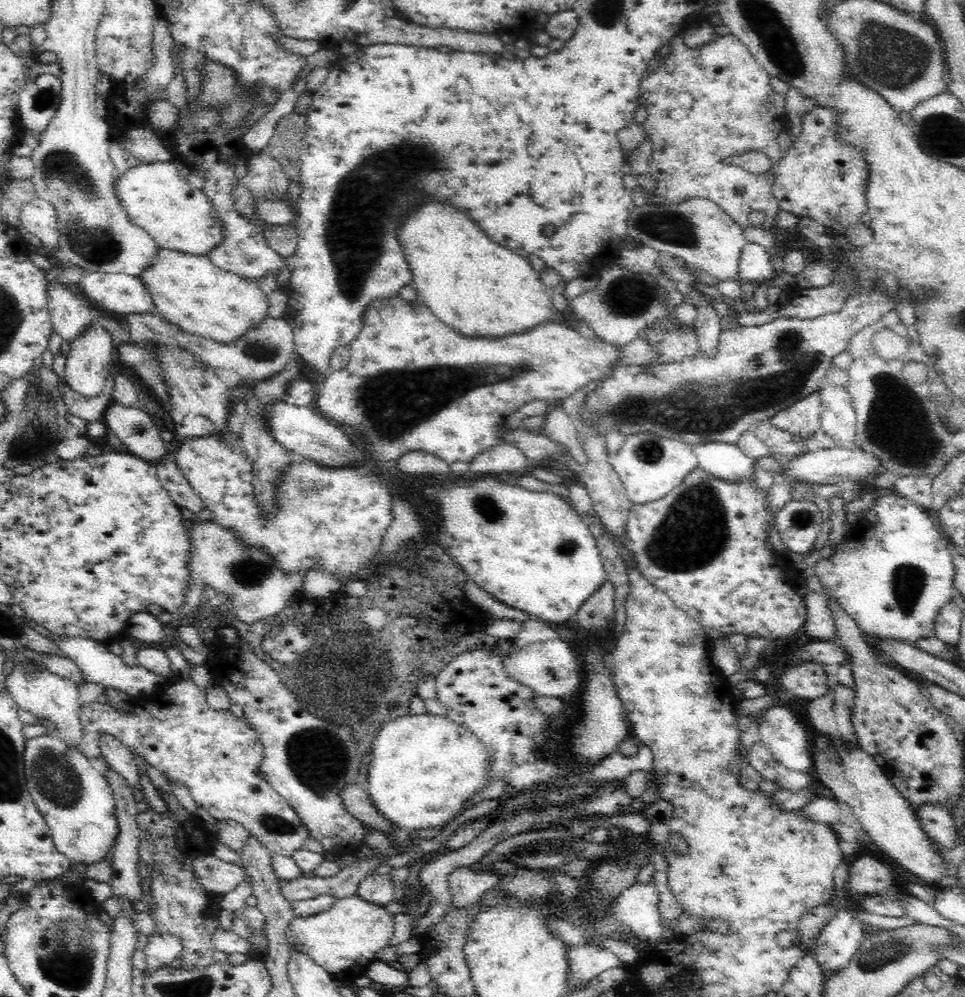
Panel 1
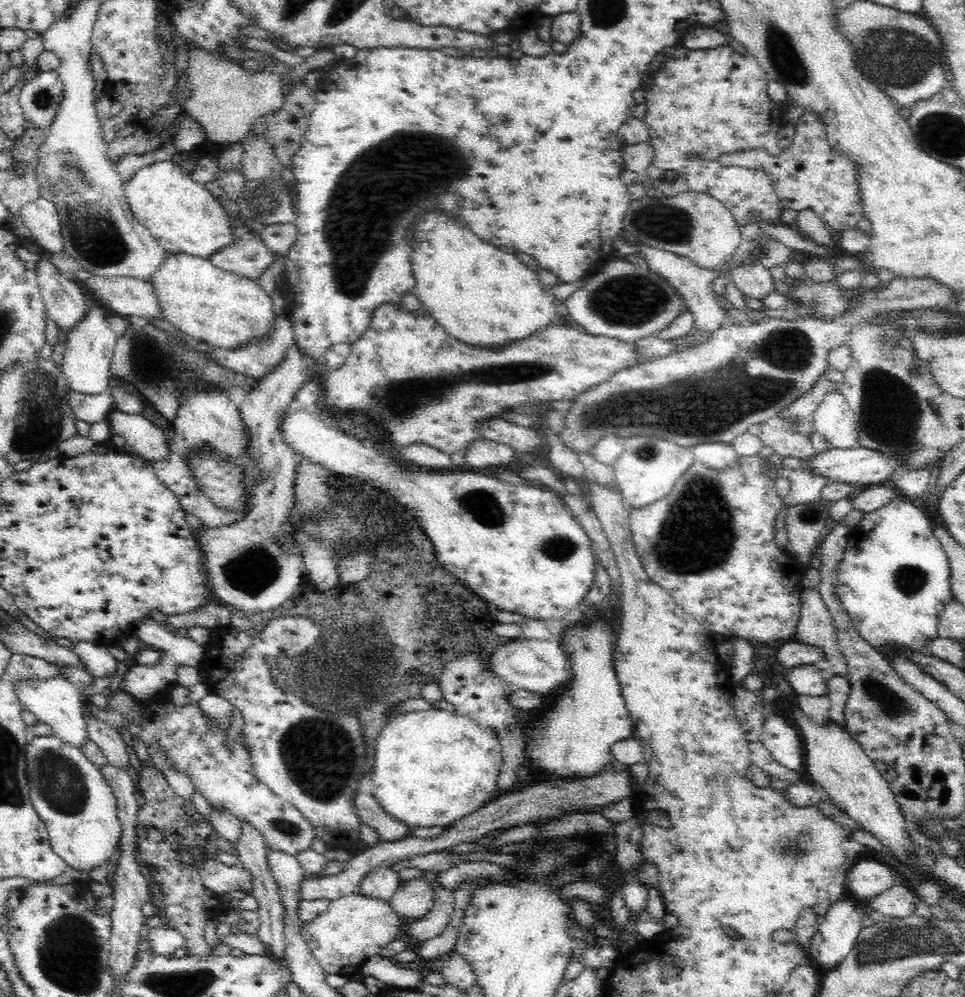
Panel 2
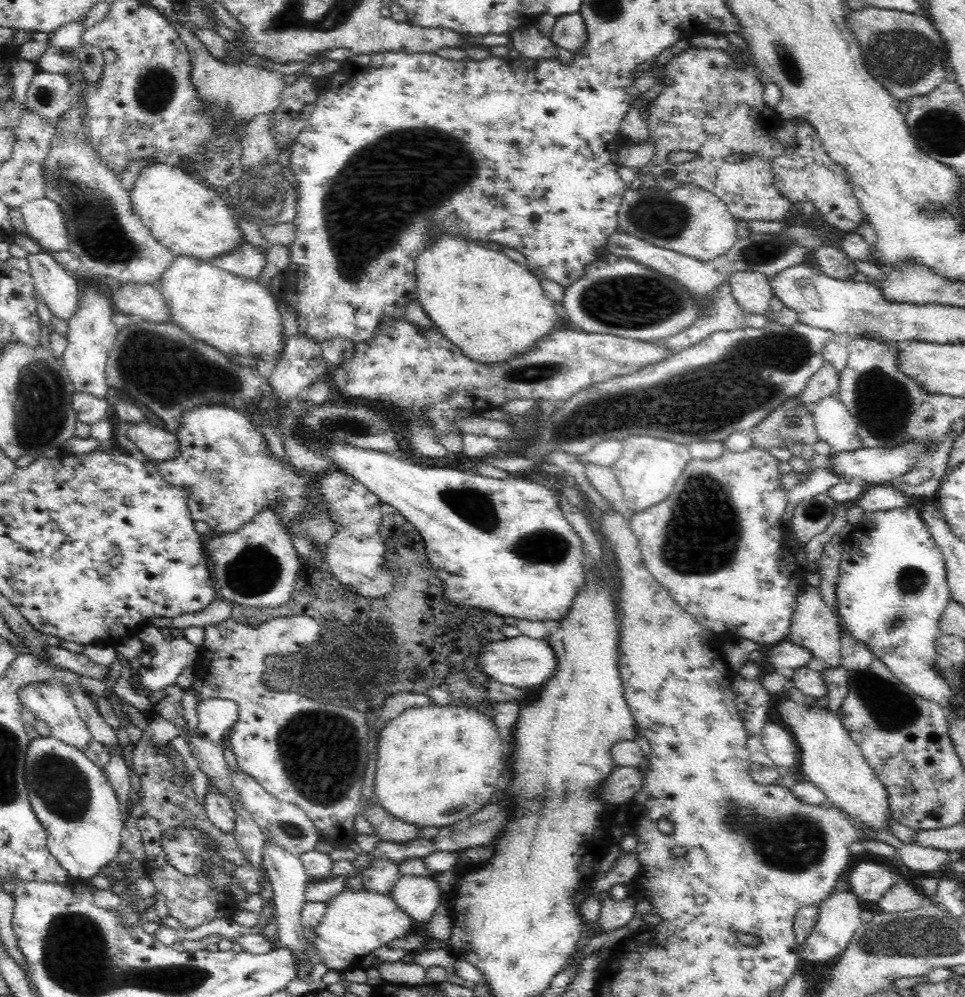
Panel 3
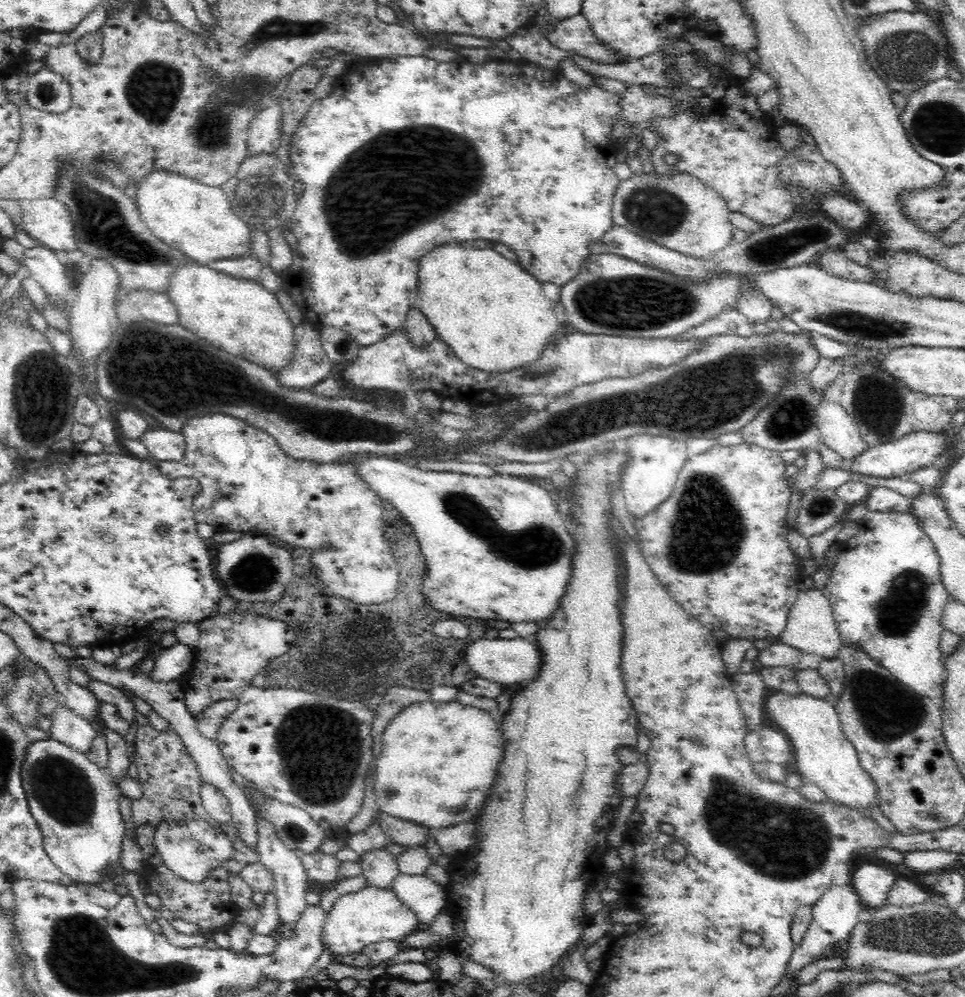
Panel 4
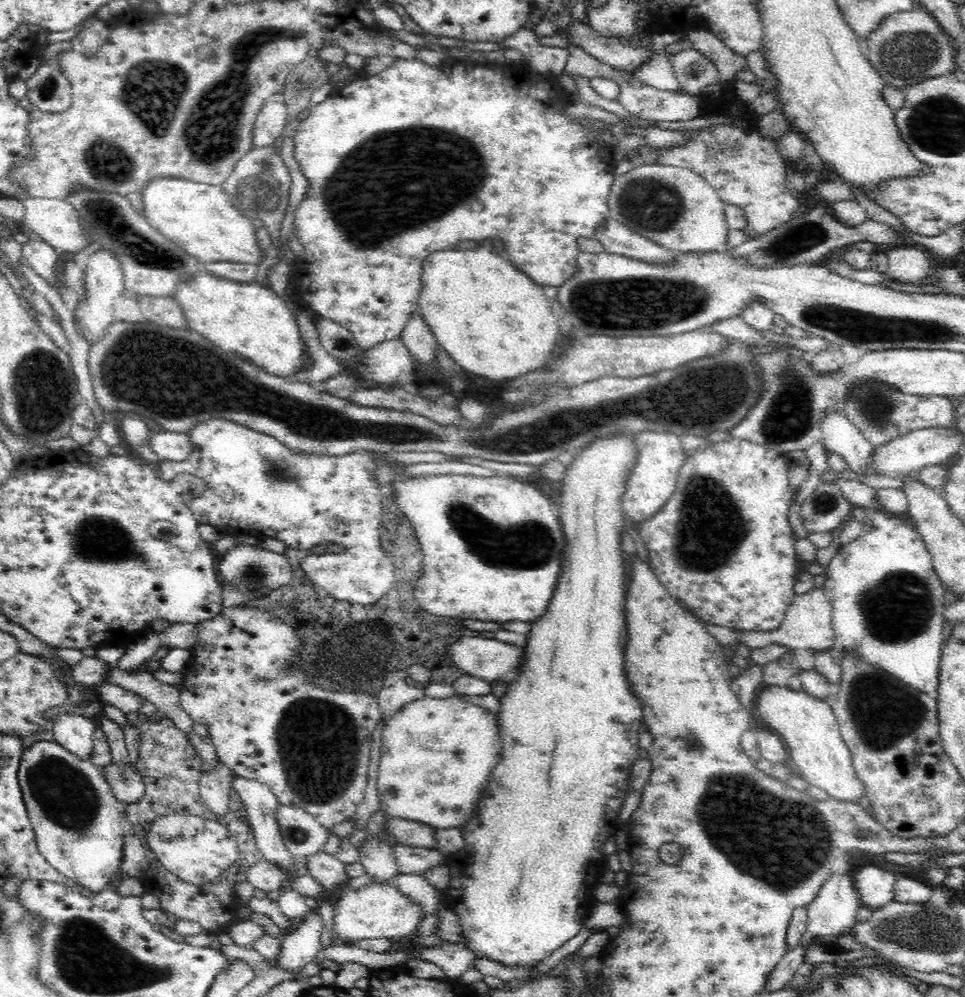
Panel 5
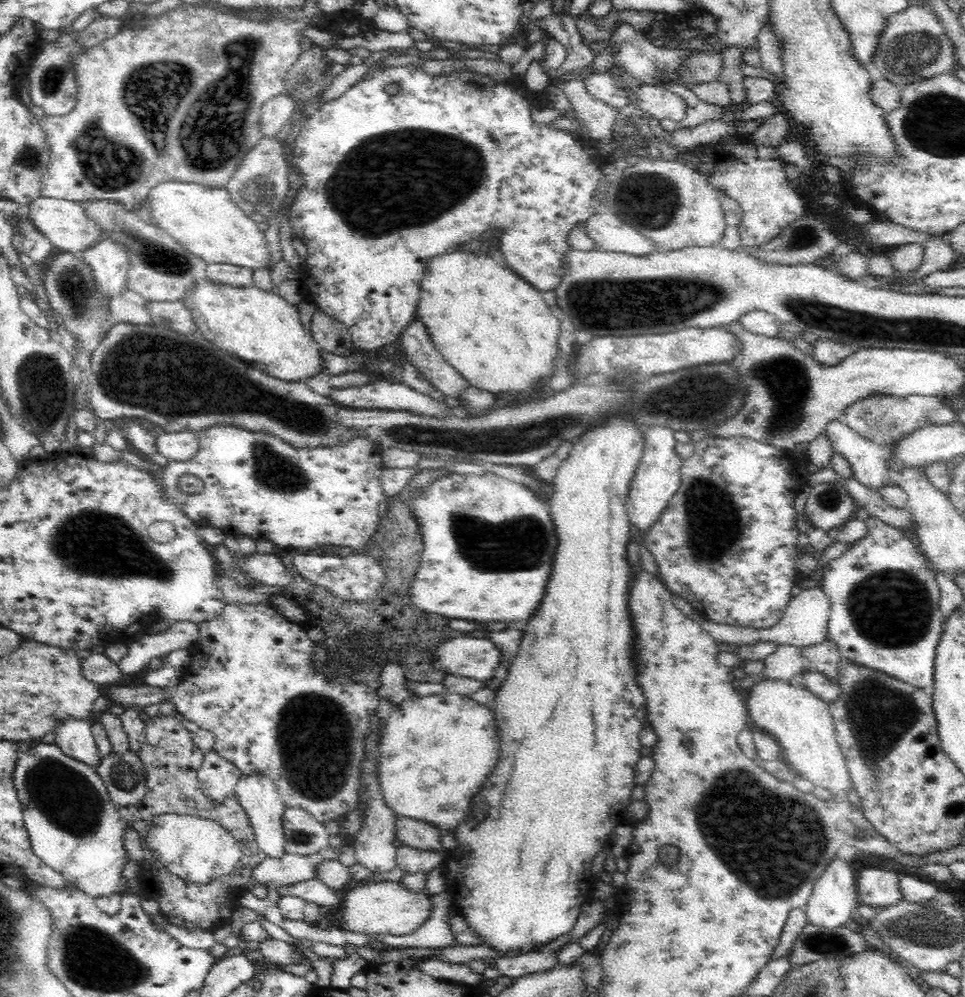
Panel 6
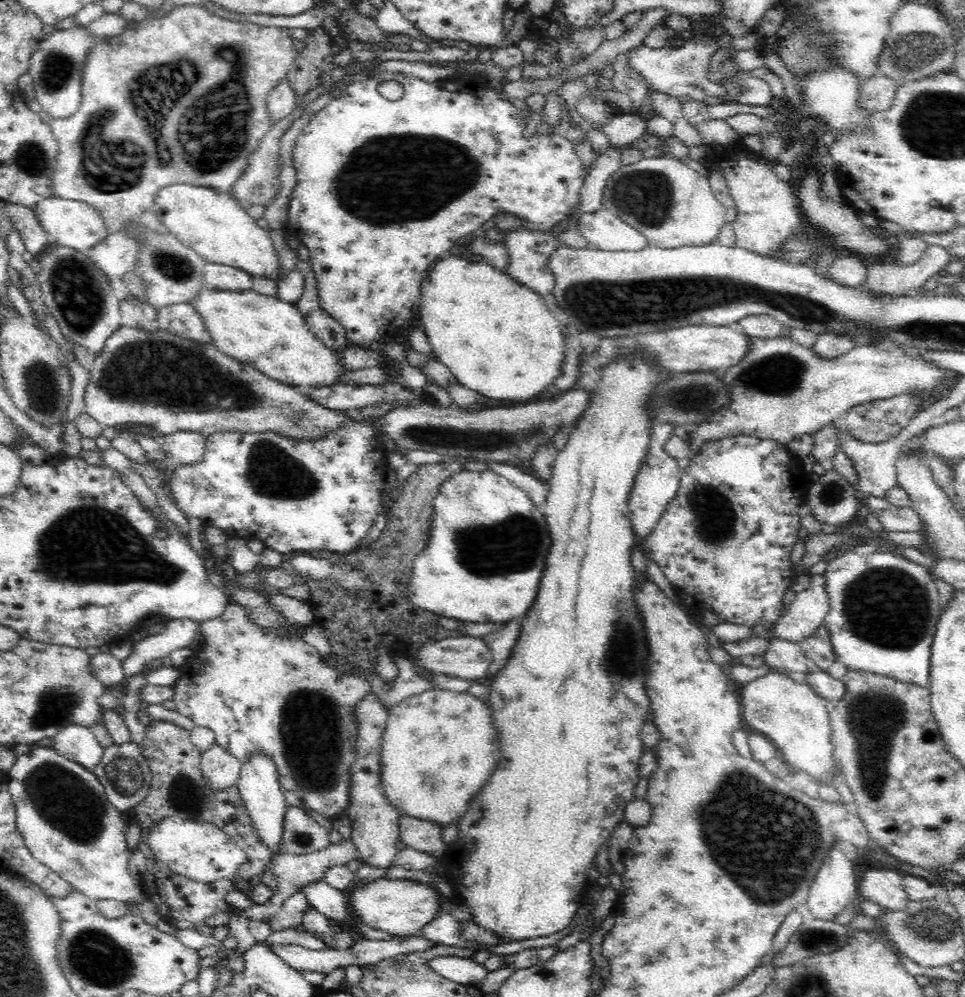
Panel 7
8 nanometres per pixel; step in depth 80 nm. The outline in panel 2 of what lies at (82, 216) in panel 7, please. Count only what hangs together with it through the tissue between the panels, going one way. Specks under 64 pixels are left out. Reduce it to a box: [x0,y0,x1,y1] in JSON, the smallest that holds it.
[20,197,63,254]

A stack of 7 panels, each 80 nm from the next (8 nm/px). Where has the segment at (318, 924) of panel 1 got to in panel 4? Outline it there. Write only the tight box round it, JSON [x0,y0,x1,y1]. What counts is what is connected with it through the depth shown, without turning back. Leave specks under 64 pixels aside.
[321,887,422,962]

